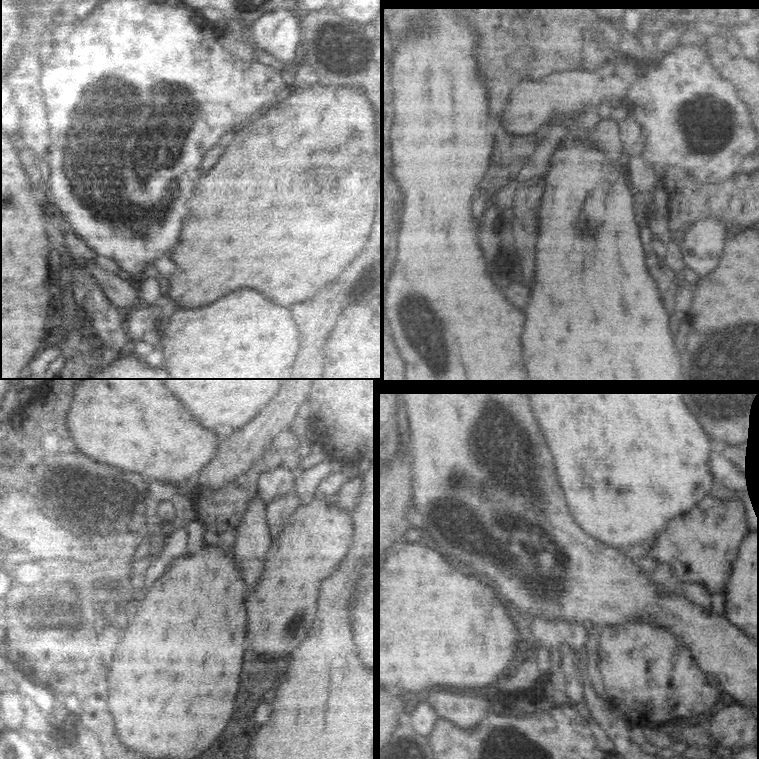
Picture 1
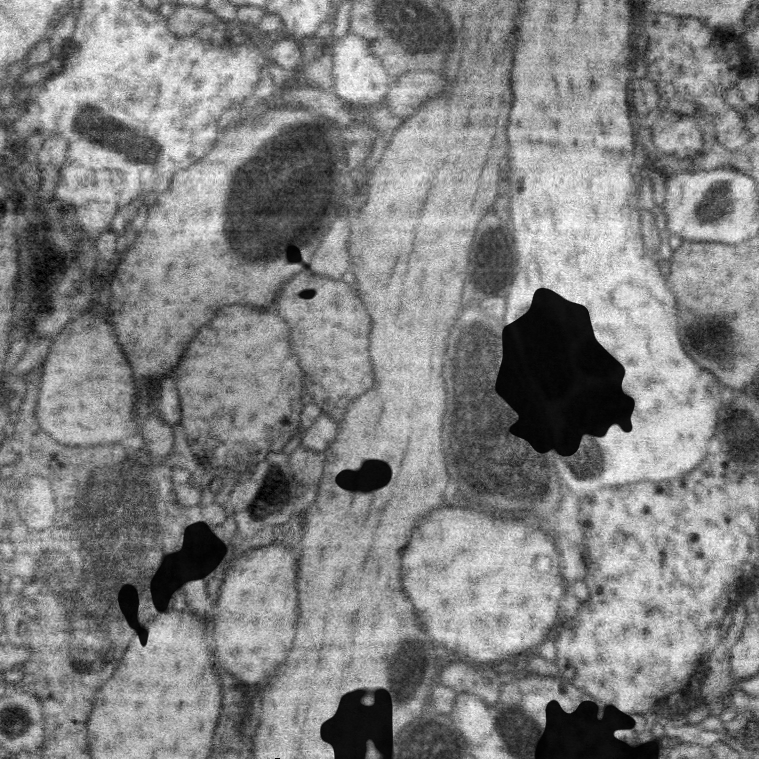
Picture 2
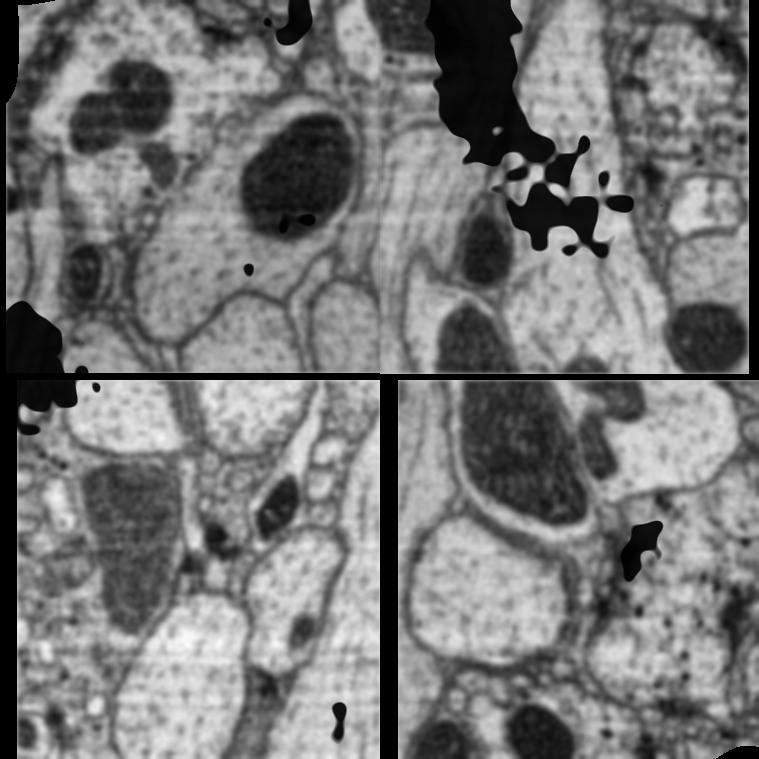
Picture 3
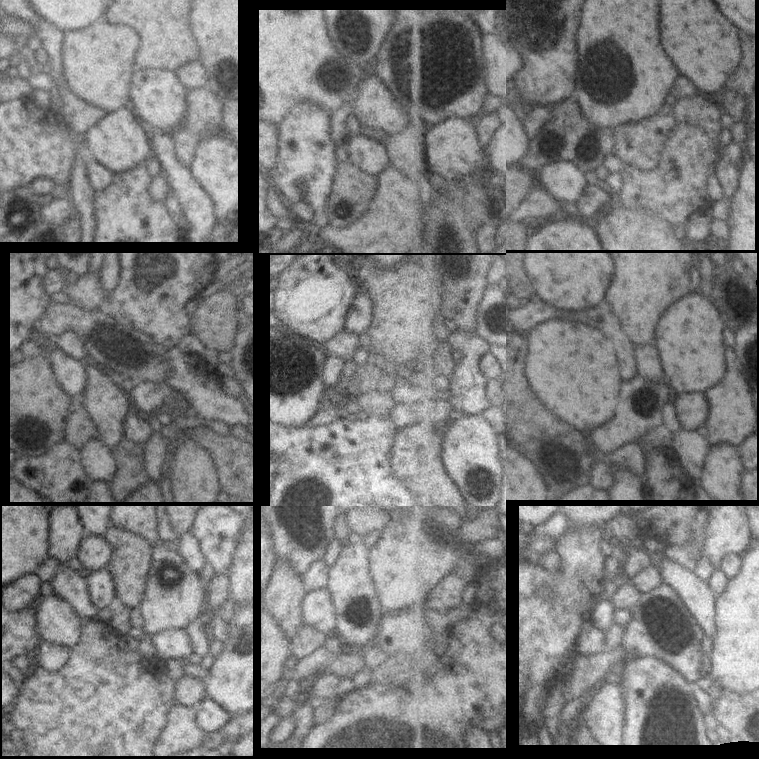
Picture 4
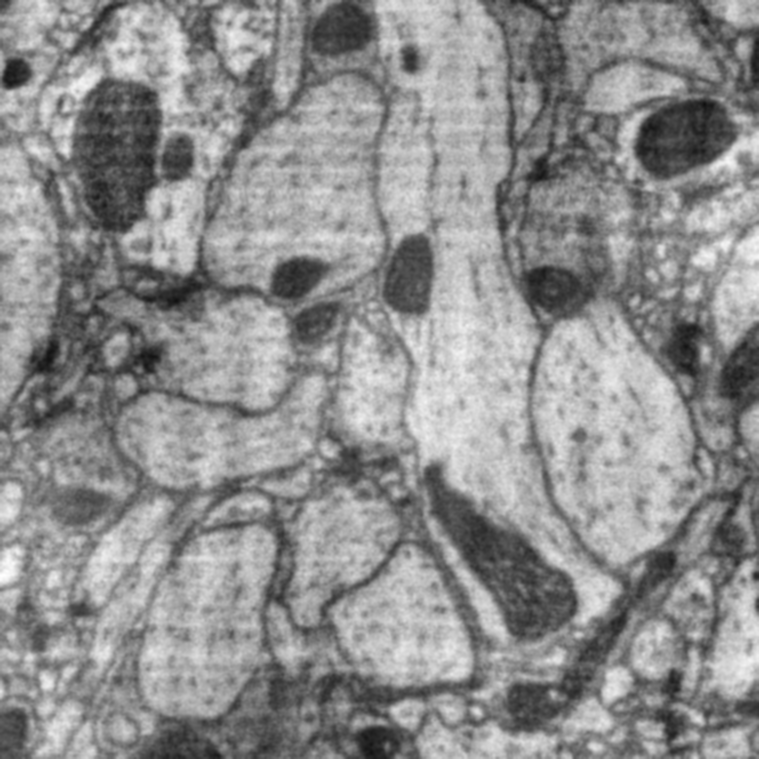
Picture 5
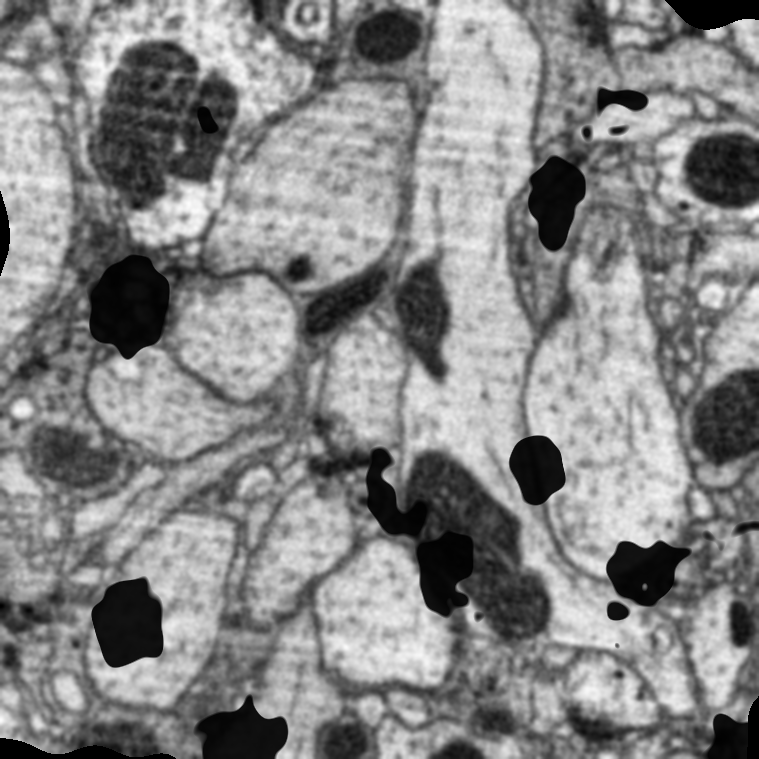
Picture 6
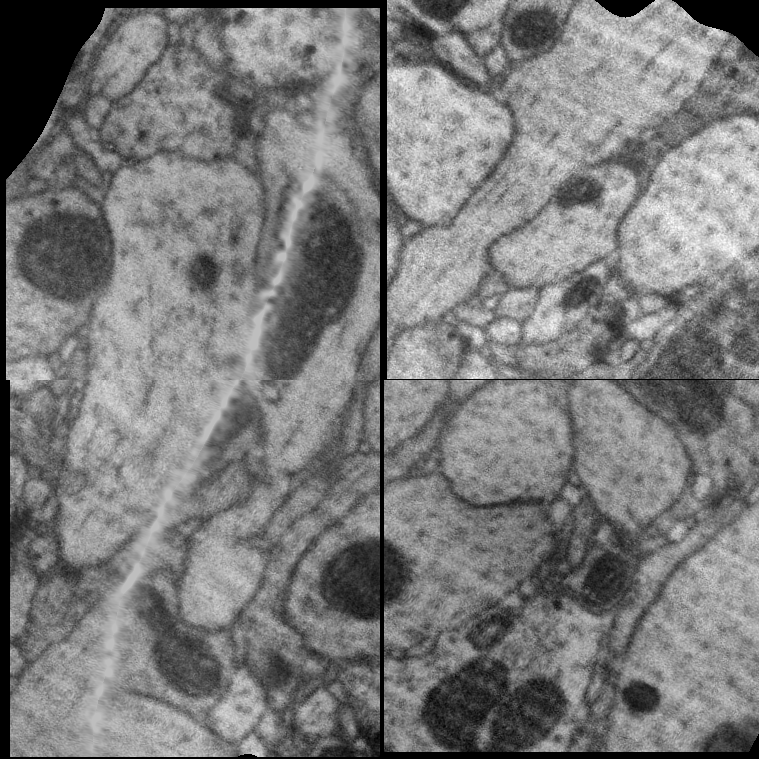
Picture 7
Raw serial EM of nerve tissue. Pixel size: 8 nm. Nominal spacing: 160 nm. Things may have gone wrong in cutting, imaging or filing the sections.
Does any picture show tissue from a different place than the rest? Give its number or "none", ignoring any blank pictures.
4

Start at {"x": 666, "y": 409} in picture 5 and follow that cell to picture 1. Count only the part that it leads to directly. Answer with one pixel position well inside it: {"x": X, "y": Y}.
{"x": 598, "y": 345}

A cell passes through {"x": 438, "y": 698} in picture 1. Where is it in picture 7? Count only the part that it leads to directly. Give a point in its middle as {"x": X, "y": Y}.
{"x": 452, "y": 48}

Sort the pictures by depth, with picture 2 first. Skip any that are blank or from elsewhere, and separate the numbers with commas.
2, 3, 7, 1, 6, 5

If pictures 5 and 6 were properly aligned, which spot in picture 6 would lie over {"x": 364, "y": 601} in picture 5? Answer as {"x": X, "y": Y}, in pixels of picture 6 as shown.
{"x": 333, "y": 597}

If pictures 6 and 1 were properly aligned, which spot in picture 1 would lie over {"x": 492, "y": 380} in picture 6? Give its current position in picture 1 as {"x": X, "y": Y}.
{"x": 495, "y": 372}

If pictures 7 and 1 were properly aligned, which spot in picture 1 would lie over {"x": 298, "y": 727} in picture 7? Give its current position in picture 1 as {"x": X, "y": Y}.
{"x": 293, "y": 17}

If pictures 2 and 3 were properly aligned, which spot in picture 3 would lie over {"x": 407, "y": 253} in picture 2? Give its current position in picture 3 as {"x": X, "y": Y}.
{"x": 397, "y": 247}

